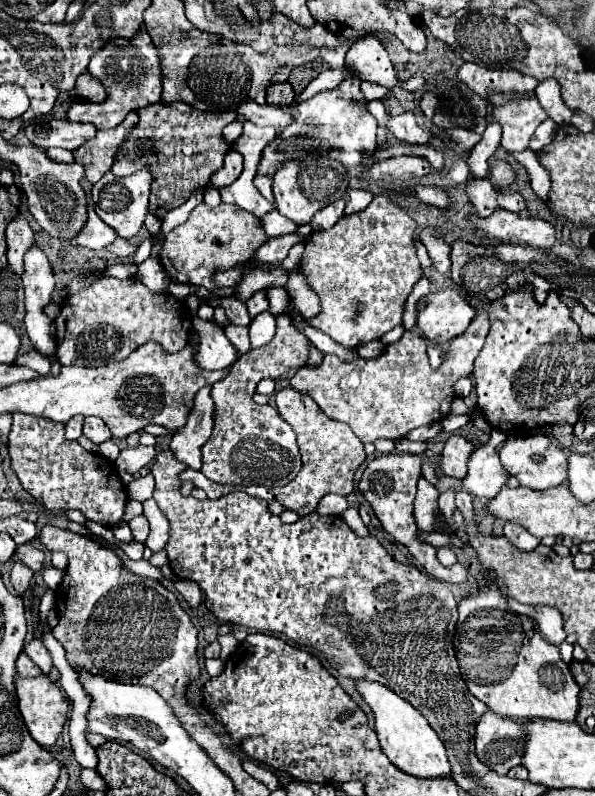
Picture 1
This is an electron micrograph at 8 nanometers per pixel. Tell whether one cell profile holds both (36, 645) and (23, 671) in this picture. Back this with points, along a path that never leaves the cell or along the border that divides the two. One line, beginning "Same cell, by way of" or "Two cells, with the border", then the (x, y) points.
Two cells, with the border (23, 652), (26, 652), (26, 655), (28, 655), (30, 659), (34, 660), (34, 663), (36, 663), (36, 665), (40, 667), (43, 674)

